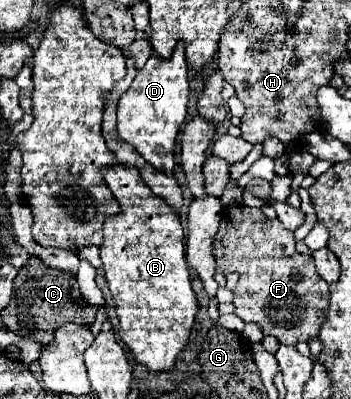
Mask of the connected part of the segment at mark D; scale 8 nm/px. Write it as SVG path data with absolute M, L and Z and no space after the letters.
M178 41L174 53L168 61L160 57L150 57L142 69L138 69L136 79L128 91L118 101L118 135L130 143L152 167L164 175L174 173L174 149L176 135L186 117L188 105L188 67L184 59L184 43Z

